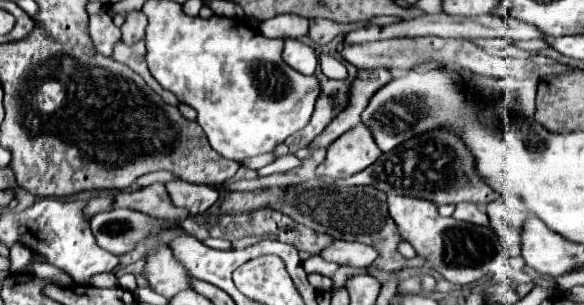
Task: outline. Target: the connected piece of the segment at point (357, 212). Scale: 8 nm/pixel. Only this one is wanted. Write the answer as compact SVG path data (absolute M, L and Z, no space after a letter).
M318 178L300 182L294 188L274 192L274 188L264 188L264 190L254 190L254 192L228 192L222 202L220 210L222 214L228 212L250 212L258 208L272 208L278 210L298 224L304 224L316 232L330 234L336 240L354 240L368 244L378 250L378 258L372 262L372 268L384 270L384 272L394 272L402 266L418 266L422 268L420 260L406 260L398 252L398 244L402 242L402 236L398 232L398 226L388 214L386 206L386 194L376 190L374 186L336 186L336 184L324 184Z

